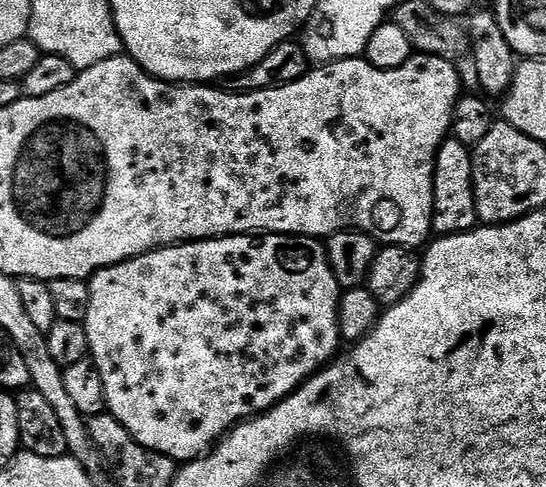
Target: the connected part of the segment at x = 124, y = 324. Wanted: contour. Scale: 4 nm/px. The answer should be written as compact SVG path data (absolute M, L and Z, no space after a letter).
M229 235L219 239L201 239L170 247L148 251L136 259L128 259L114 267L104 267L91 276L90 313L84 318L90 358L102 373L102 385L106 389L107 414L112 415L146 449L162 453L176 460L177 464L191 463L212 450L232 428L245 419L255 419L287 395L292 395L317 371L329 366L337 358L342 347L338 313L342 289L328 264L328 252L319 238L307 235Z

